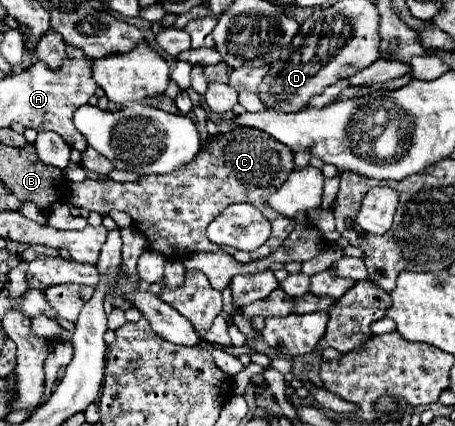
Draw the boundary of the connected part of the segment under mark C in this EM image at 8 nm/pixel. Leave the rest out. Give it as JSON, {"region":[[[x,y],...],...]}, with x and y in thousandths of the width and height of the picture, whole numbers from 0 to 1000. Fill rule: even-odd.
{"region":[[[519,300],[492,319],[484,319],[479,329],[462,329],[462,352],[448,352],[440,357],[418,385],[404,385],[400,394],[391,394],[387,404],[374,404],[374,408],[352,408],[352,413],[316,413],[308,427],[277,427],[277,432],[264,432],[264,427],[251,427],[251,423],[237,423],[237,427],[215,427],[215,423],[198,423],[189,418],[185,427],[163,427],[154,432],[154,455],[149,455],[149,474],[158,484],[171,484],[171,488],[193,488],[202,498],[220,498],[220,502],[233,502],[242,493],[268,493],[277,502],[290,507],[295,516],[295,535],[308,540],[325,568],[330,568],[330,582],[334,587],[347,587],[356,592],[360,601],[378,606],[378,610],[391,610],[391,606],[404,606],[413,596],[426,596],[426,592],[479,592],[479,587],[492,587],[501,596],[510,596],[523,615],[541,620],[541,615],[554,615],[554,610],[567,610],[567,606],[585,606],[593,601],[602,587],[611,587],[620,577],[620,568],[633,559],[633,549],[642,545],[646,535],[646,521],[633,516],[633,512],[620,512],[615,502],[602,502],[598,493],[589,493],[585,484],[585,469],[598,451],[607,451],[633,418],[633,408],[646,399],[646,357],[633,352],[633,343],[607,333],[598,319],[589,315],[576,315],[571,305],[558,305],[558,300]],[[519,474],[549,474],[554,484],[563,484],[598,526],[598,549],[593,559],[585,563],[580,577],[571,577],[567,587],[558,592],[532,592],[532,587],[519,587],[519,582],[501,582],[501,577],[475,577],[457,563],[453,554],[453,531],[505,479],[519,479]]]}

